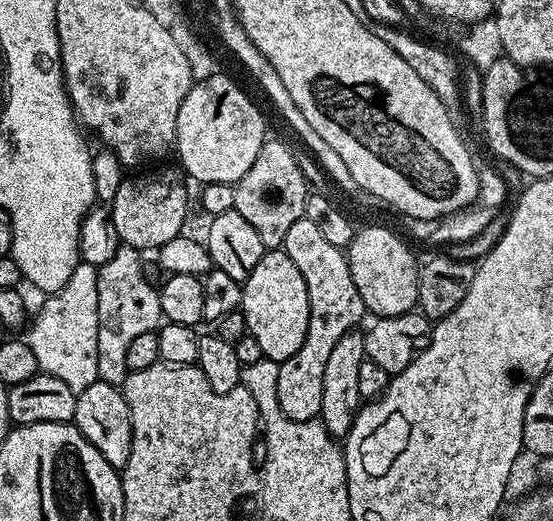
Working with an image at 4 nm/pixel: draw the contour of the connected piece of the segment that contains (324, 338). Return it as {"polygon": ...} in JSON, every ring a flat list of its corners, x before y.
{"polygon":[[300,217,298,223,286,231,282,246,284,253,298,263,302,279,306,279,306,295,310,299,310,323,306,327,306,339,302,347,290,355,290,359,280,362,278,371,278,407,290,419,315,421,322,407,322,374,326,372,326,363,330,360,330,351,342,335,353,332,366,310,358,287,350,275,350,267,345,250,334,247,319,233,315,223,308,217]]}

